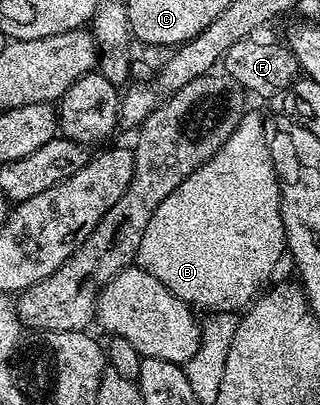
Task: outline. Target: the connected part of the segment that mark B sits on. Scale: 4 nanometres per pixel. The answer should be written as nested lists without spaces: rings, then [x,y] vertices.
[[[247,112],[223,147],[157,204],[157,212],[153,212],[141,236],[137,262],[142,269],[157,276],[173,296],[192,308],[206,312],[243,312],[255,301],[260,293],[259,285],[274,272],[283,254],[285,258],[286,244],[279,180],[271,163],[269,130],[263,127],[261,115]]]

